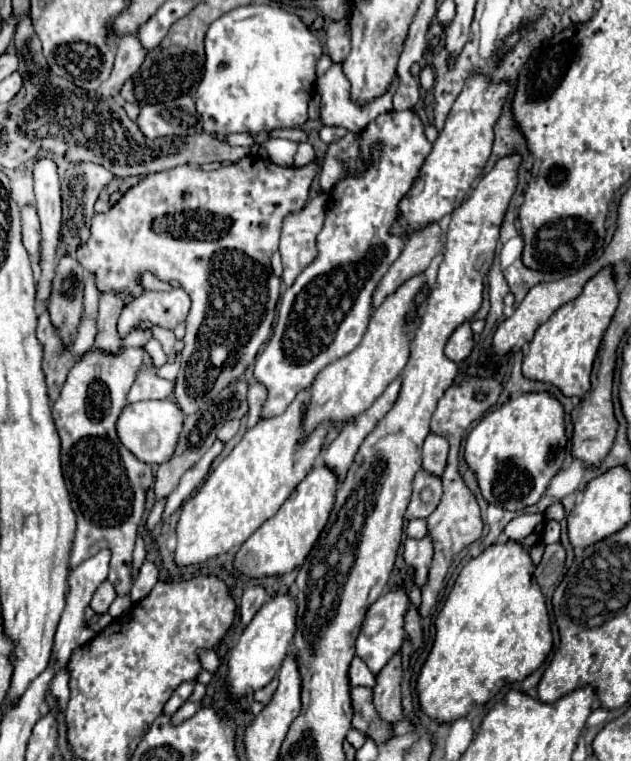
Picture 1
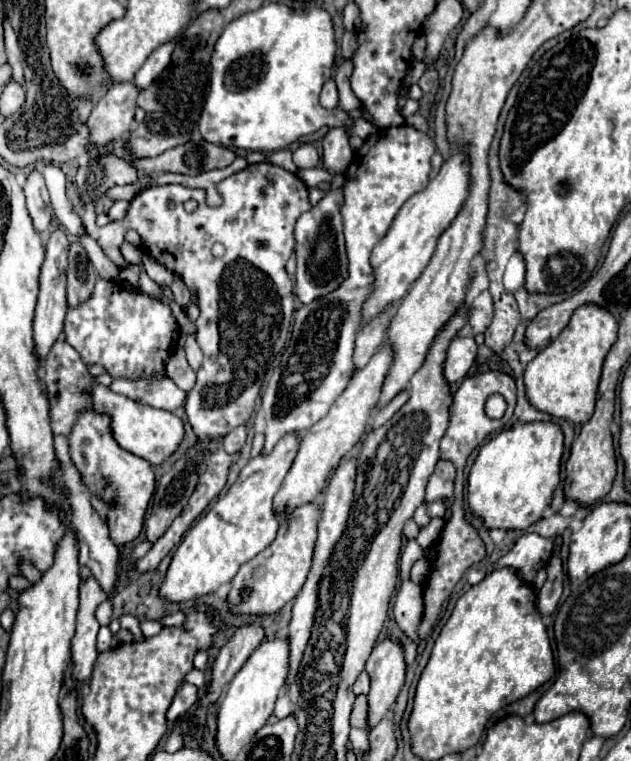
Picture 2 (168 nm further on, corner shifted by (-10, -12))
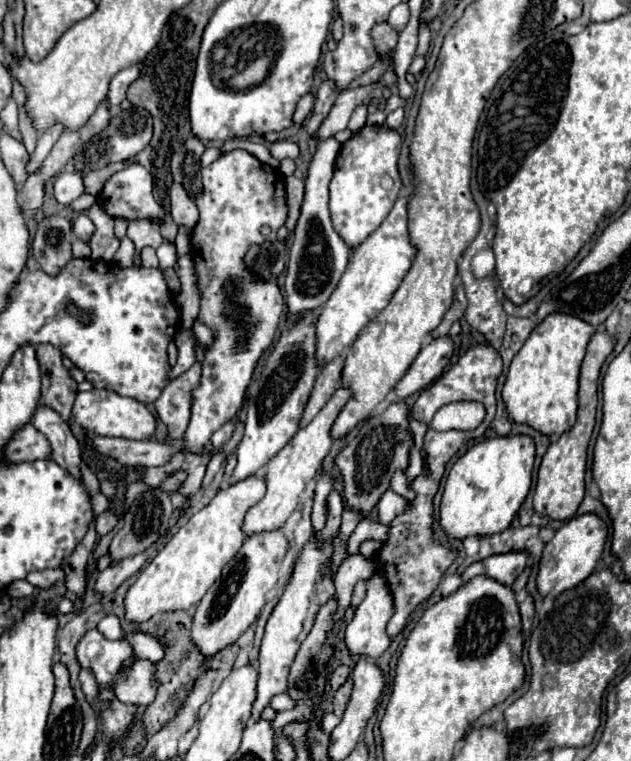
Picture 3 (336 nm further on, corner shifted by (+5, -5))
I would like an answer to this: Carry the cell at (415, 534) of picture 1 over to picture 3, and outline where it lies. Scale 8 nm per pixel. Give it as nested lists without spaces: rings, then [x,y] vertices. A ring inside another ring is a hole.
[[[389,490],[389,492],[385,492],[385,496],[381,496],[381,500],[377,504],[377,518],[381,524],[391,524],[405,510],[407,510],[407,500],[403,496],[395,494],[393,490]]]

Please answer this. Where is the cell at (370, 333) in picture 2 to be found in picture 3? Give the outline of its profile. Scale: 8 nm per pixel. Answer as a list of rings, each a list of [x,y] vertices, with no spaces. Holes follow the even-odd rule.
[[[337,356],[333,358],[331,362],[327,362],[327,366],[323,368],[323,372],[319,374],[317,382],[315,382],[315,388],[309,396],[309,402],[307,402],[307,408],[303,412],[303,418],[301,418],[301,426],[305,426],[309,420],[313,420],[313,416],[323,408],[325,400],[329,400],[329,396],[335,392],[337,384],[341,382],[341,372],[343,372],[343,362],[345,358],[343,356]]]

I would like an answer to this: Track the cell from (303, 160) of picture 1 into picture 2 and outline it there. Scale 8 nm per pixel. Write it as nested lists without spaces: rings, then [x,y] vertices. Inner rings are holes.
[[[300,145],[298,149],[294,149],[292,155],[294,155],[294,163],[298,165],[298,169],[312,169],[320,165],[320,155],[314,145]]]

